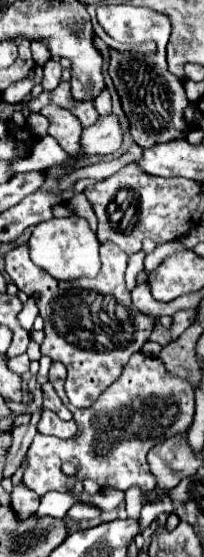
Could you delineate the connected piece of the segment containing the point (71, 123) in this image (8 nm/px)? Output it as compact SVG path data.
M45 105L39 113L43 113L49 119L49 129L47 133L57 139L57 143L71 155L79 151L79 139L83 127L79 125L77 117L69 113L67 109L61 109L57 105Z

